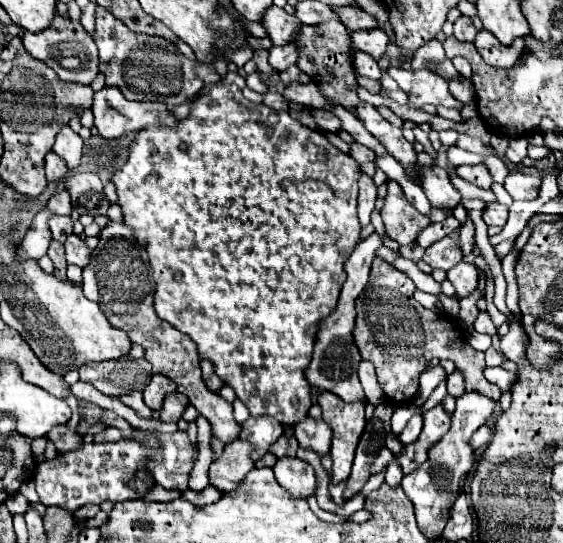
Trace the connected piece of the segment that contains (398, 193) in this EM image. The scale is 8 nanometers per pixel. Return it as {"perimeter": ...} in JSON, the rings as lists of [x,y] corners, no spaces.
{"perimeter":[[[389,180],[387,186],[389,186],[389,192],[381,208],[385,230],[401,246],[413,244],[419,232],[427,228],[431,221],[428,216],[419,214],[419,211],[407,202],[401,186],[395,180]]]}

